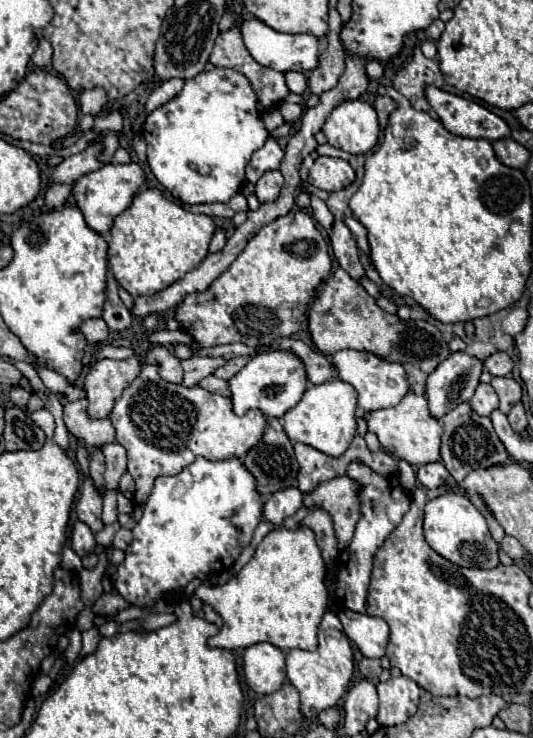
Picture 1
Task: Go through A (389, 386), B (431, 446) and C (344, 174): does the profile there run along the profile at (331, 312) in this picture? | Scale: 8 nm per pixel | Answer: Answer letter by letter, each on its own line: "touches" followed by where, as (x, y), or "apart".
A: touches (379, 358)
B: touches (416, 394)
C: apart

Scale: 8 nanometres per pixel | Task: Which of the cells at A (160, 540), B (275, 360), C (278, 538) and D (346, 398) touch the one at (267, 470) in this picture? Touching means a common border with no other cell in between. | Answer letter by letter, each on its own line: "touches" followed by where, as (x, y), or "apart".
A: touches (252, 477)
B: touches (274, 418)
C: apart
D: touches (285, 432)

